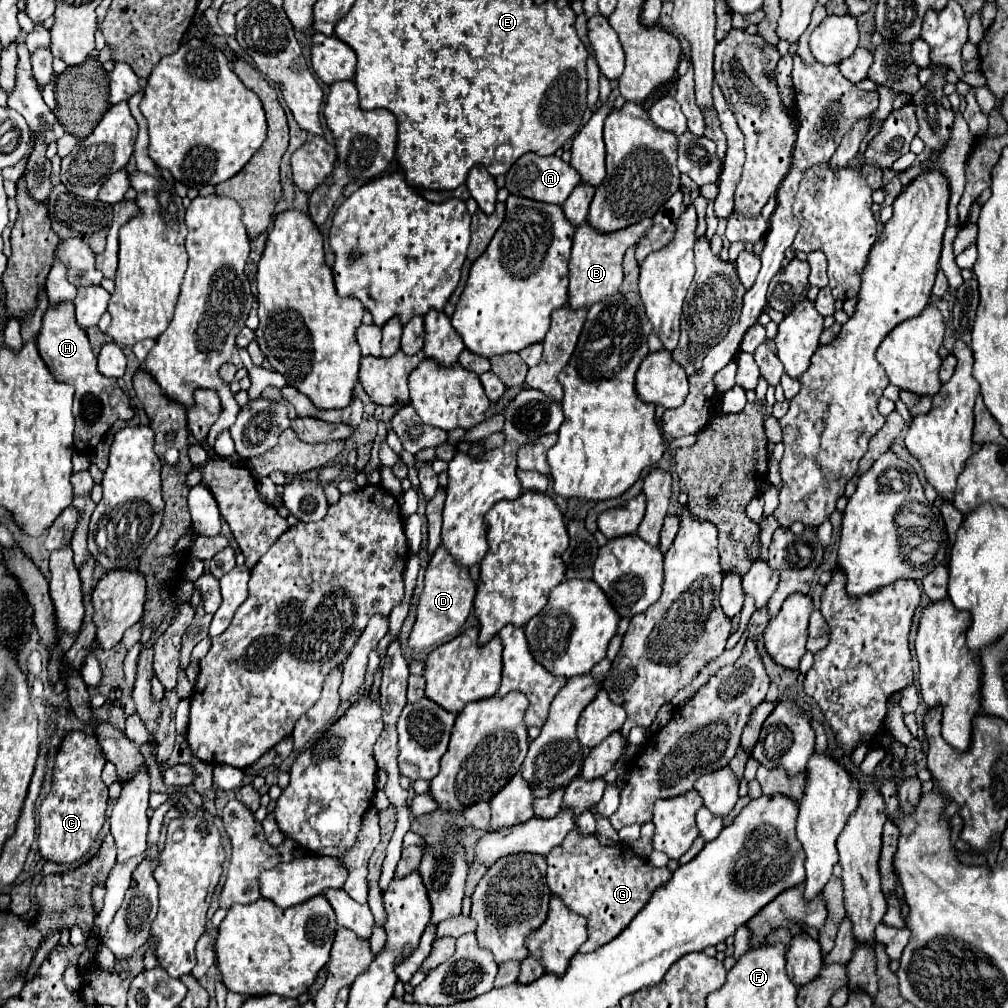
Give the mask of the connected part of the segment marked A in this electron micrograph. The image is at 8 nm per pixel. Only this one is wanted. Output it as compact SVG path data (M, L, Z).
M534 152L524 154L506 174L506 188L510 190L510 194L518 194L524 198L532 198L532 200L542 200L542 202L550 202L550 204L558 204L562 206L564 200L570 196L570 192L574 190L574 186L580 182L578 172L574 172L574 168L564 162L558 156L538 156Z

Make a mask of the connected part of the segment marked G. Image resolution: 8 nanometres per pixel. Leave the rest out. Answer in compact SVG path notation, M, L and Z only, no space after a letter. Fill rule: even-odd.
M578 824L568 832L564 842L546 856L546 862L548 862L546 878L548 878L550 892L556 898L560 898L572 912L586 918L586 922L588 922L588 940L580 946L580 952L594 952L596 948L614 940L634 920L634 916L644 908L644 904L650 900L652 892L658 886L666 884L672 876L672 872L668 868L656 868L646 858L636 856L628 844L616 844L616 846L598 844L596 834L582 834Z

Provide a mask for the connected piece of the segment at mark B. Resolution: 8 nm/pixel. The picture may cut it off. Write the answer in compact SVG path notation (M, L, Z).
M642 220L638 224L632 224L620 232L612 234L600 234L592 230L586 222L578 226L574 234L574 246L570 256L570 288L568 288L568 306L572 310L578 308L590 308L590 304L598 300L606 300L614 296L614 292L620 290L622 284L622 258L624 252L636 244L652 226L652 220Z

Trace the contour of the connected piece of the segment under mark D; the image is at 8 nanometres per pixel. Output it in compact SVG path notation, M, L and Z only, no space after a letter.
M438 546L438 550L432 554L428 568L426 568L426 578L424 578L424 590L420 596L418 604L418 614L416 614L416 624L412 628L408 646L412 652L422 652L430 646L442 644L448 636L460 634L466 618L470 616L474 608L474 594L476 594L476 584L472 582L470 574L466 568L458 568L450 554Z

